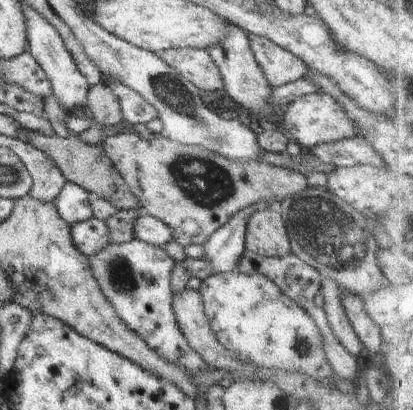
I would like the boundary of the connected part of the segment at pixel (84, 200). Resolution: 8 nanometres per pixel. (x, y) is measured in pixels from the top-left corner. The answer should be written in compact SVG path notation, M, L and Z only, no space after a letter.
M67 181L53 204L59 216L71 226L93 217L90 195L91 192L81 188L77 183Z

